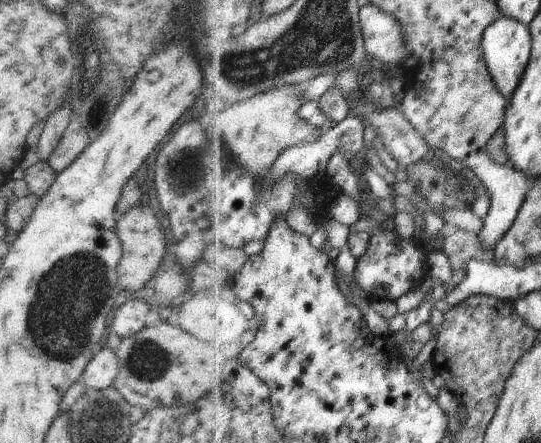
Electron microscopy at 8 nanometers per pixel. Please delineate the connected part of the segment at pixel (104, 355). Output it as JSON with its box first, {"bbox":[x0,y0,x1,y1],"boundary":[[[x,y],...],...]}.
{"bbox":[81,349,119,390],"boundary":[[[97,349],[91,361],[87,364],[81,379],[90,388],[104,390],[112,386],[119,375],[119,364],[115,351],[111,349]]]}

